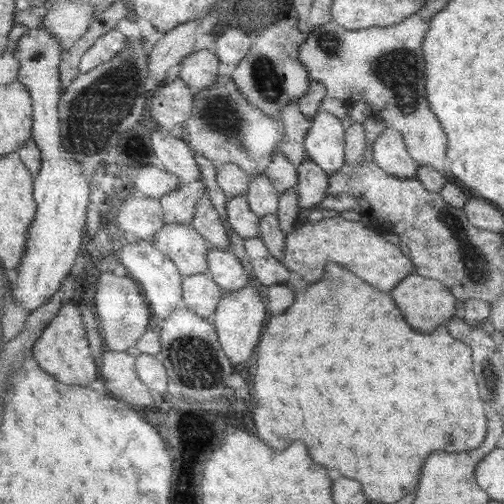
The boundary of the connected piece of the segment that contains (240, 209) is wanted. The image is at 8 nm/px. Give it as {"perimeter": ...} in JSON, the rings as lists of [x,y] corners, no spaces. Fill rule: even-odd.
{"perimeter":[[[245,196],[229,197],[226,201],[225,209],[228,224],[238,236],[243,239],[259,236],[260,217],[254,214]]]}

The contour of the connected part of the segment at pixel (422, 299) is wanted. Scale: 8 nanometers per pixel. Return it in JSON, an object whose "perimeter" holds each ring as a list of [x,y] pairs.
{"perimeter":[[[415,272],[403,278],[392,289],[392,298],[394,298],[396,306],[402,310],[402,314],[406,316],[406,322],[422,334],[432,332],[437,326],[445,325],[458,312],[457,299],[454,298],[447,286],[440,281],[423,277]]]}

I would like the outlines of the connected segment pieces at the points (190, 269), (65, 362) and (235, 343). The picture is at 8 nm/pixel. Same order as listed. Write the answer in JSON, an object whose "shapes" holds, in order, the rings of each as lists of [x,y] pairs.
{"shapes":[[[[166,224],[155,236],[154,242],[177,263],[185,277],[207,274],[210,246],[190,224]]],[[[73,300],[65,301],[58,315],[43,331],[34,345],[33,356],[40,367],[49,371],[60,382],[84,386],[96,382],[100,376],[100,364],[96,364],[94,360],[82,312],[78,312],[78,304]]],[[[254,284],[240,290],[222,293],[213,325],[216,327],[220,346],[225,352],[225,356],[230,358],[230,362],[242,364],[252,356],[252,352],[260,340],[264,322],[266,322],[266,305]]]]}

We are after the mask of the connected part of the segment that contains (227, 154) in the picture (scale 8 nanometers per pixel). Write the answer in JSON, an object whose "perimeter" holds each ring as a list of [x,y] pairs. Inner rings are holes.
{"perimeter":[[[218,75],[217,82],[210,89],[193,94],[192,116],[180,133],[195,153],[202,154],[209,161],[218,160],[238,165],[249,177],[252,177],[264,173],[271,163],[272,155],[277,151],[278,144],[283,138],[283,124],[279,119],[264,114],[250,104],[232,78]]]}

